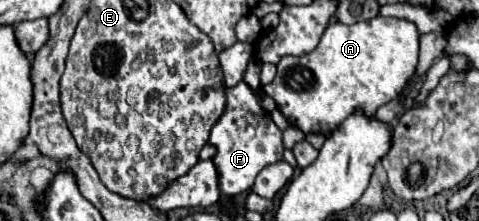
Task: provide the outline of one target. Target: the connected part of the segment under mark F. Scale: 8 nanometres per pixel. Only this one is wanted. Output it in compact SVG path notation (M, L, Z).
M244 82L232 88L225 88L227 104L223 116L215 122L209 134L209 144L217 148L213 156L215 168L219 168L219 190L235 196L251 190L255 176L269 164L283 160L281 130L275 126L271 116L261 106L261 92L253 90Z

